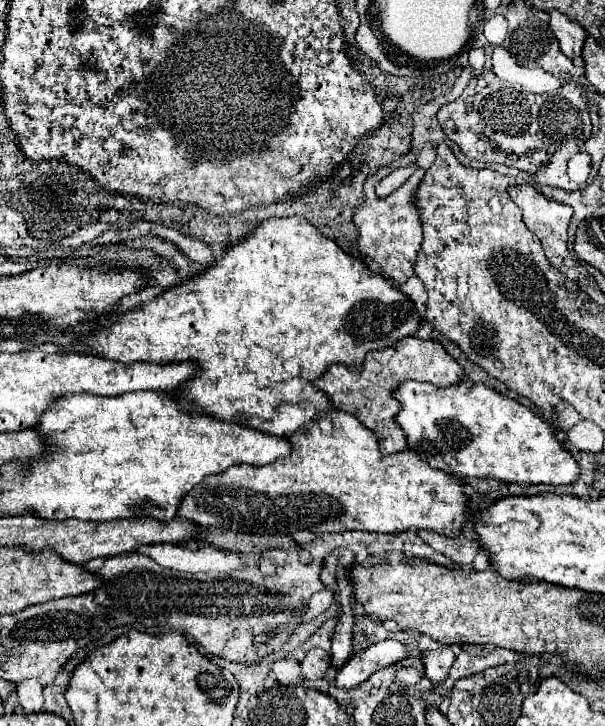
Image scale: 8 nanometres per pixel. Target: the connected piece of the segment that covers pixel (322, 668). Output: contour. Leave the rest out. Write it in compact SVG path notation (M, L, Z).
M312 649L308 651L306 659L302 661L302 675L308 681L316 681L316 679L324 679L326 671L330 669L332 659L330 653L324 649Z

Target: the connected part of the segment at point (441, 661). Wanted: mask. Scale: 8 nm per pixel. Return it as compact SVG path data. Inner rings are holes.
M438 645L436 649L428 649L424 651L424 675L432 681L432 683L442 683L448 677L448 671L456 659L454 647L452 645Z

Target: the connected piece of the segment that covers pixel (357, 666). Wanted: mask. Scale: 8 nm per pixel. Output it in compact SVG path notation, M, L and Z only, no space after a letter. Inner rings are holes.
M380 641L368 649L358 651L336 675L336 687L352 689L364 683L374 671L390 667L408 657L406 647L400 641Z

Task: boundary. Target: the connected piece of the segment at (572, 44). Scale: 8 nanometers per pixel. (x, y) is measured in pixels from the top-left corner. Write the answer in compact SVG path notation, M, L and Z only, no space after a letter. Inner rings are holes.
M552 11L550 13L550 29L552 29L554 37L558 39L560 49L566 57L572 59L572 57L578 57L582 53L586 31L578 23L570 21L560 11Z

